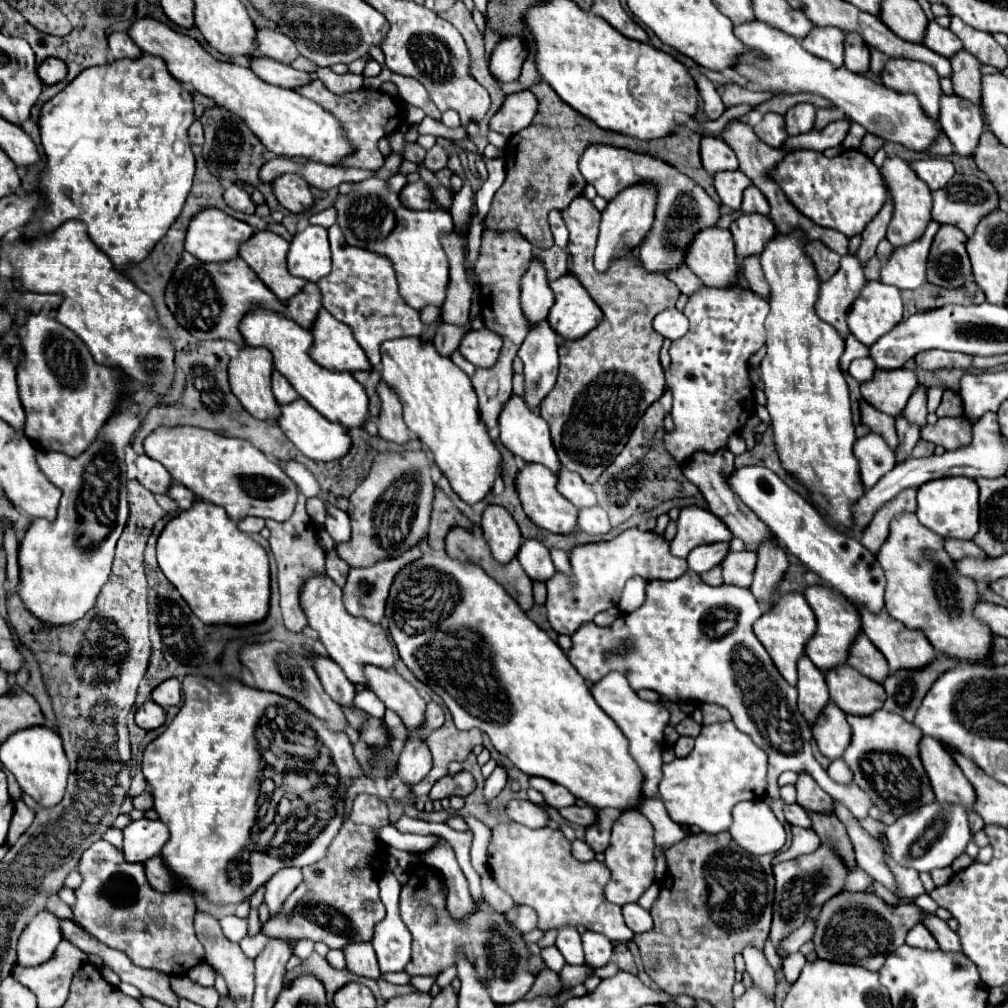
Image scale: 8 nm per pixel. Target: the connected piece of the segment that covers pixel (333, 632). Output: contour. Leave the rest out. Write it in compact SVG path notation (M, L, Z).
M319 573L319 575L305 579L301 593L299 593L299 601L301 601L301 607L307 617L309 627L317 631L323 647L327 649L327 655L339 663L339 667L345 671L349 681L353 681L355 685L357 683L363 685L361 669L365 663L371 663L371 665L377 665L383 669L393 667L393 663L395 663L393 647L391 647L391 641L389 641L387 633L383 631L383 627L349 615L343 605L341 587L329 575Z

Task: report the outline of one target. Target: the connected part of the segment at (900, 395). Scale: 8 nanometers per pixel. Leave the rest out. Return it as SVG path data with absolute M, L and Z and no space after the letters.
M877 369L871 381L861 383L861 395L867 403L871 403L881 413L897 417L907 405L907 399L911 397L917 385L919 383L913 371Z

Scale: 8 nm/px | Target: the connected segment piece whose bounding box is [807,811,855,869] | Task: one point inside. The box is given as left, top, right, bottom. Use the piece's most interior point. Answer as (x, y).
(827, 826)

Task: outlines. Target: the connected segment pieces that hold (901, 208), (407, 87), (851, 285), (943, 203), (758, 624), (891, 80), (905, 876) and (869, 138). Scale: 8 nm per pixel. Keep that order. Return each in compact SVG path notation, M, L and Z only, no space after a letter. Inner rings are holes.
M899 157L887 159L881 167L881 175L887 181L887 187L891 189L893 201L895 201L895 211L893 211L893 219L889 223L887 229L887 239L893 247L903 247L913 243L917 237L921 237L921 233L925 233L929 221L931 221L931 191L929 187L913 173L913 169L909 167L909 163L905 163Z
M385 63L381 65L381 69L383 69L381 75L377 75L373 79L365 79L365 89L379 89L379 85L383 81L393 81L397 85L399 97L403 101L407 101L409 105L415 105L415 107L423 109L425 115L429 115L429 117L433 117L433 119L439 121L441 111L435 107L435 103L429 99L429 95L425 91L425 87L415 77L405 77L405 75L393 73L393 71L389 71L389 67Z
M845 255L841 257L839 271L825 283L821 283L819 301L815 305L817 315L833 325L843 337L847 337L849 329L845 323L845 313L849 311L851 303L859 297L859 291L867 283L863 275L861 261L857 261L857 255Z
M957 173L951 177L951 181L945 187L933 191L933 219L943 225L951 223L951 225L959 227L967 237L973 237L979 221L985 215L999 209L997 201L999 201L999 197L997 197L997 191L993 189L991 181L983 181L975 175L959 175Z
M789 593L789 595L781 597L753 625L757 639L763 643L763 647L771 655L775 667L785 677L785 681L789 681L789 685L793 685L793 687L797 685L797 661L805 655L805 645L815 635L815 631L817 631L815 627L817 627L815 613L811 613L811 607L801 593Z
M889 59L881 73L883 83L897 93L911 93L919 99L921 109L929 119L939 119L941 85L939 75L929 65L909 59Z
M885 855L885 863L887 863L887 867L893 871L893 875L895 875L895 879L897 879L897 885L899 885L899 899L905 899L905 901L909 901L909 899L915 899L915 897L919 897L921 893L925 893L925 889L923 889L923 883L921 883L921 879L919 879L919 873L915 871L915 869L907 869L907 867L899 867L897 863L893 863L887 855Z
M867 133L867 135L863 137L863 141L861 141L861 149L863 149L863 153L865 153L867 157L873 157L875 151L877 151L881 145L883 145L883 139L877 137L877 135L873 135L873 133Z

